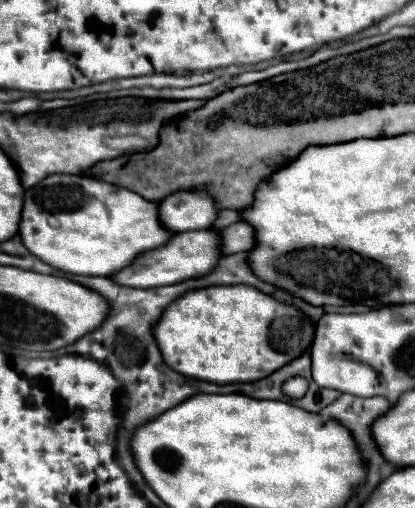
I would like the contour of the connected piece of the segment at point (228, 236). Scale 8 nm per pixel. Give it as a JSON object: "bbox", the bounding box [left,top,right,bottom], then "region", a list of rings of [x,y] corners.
{"bbox":[222,222,254,254],"region":[[[236,222],[222,230],[222,252],[234,254],[234,252],[246,252],[254,248],[254,228],[246,222]]]}

